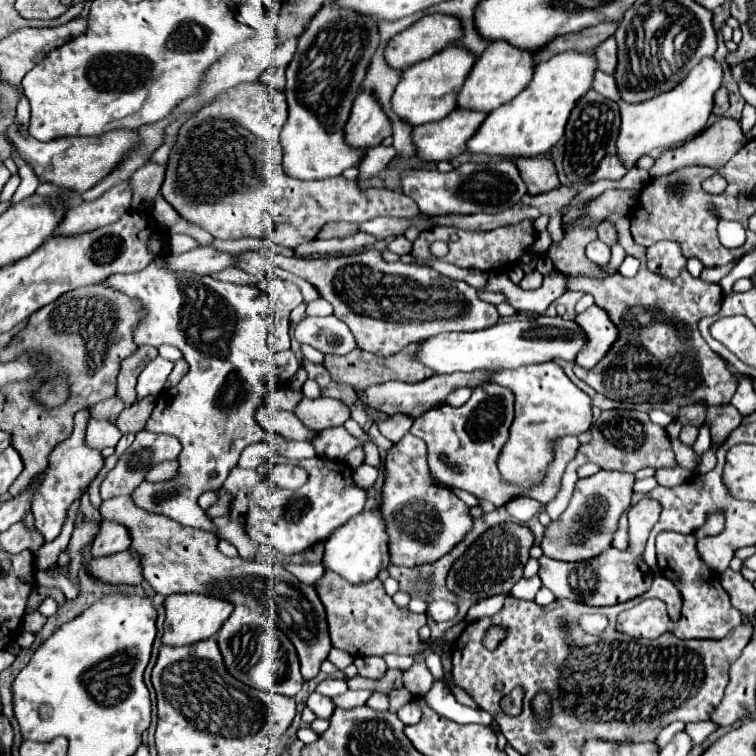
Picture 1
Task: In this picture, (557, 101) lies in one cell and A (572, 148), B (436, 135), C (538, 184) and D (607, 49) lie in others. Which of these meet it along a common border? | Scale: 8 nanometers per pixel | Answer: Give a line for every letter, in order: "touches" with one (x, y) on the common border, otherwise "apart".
A: touches (571, 111)
B: touches (474, 132)
C: touches (528, 157)
D: touches (596, 58)

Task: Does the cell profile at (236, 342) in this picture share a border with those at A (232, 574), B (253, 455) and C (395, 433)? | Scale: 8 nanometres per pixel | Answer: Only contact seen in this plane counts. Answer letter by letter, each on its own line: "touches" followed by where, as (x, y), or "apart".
A: touches (171, 518)
B: touches (249, 445)
C: apart

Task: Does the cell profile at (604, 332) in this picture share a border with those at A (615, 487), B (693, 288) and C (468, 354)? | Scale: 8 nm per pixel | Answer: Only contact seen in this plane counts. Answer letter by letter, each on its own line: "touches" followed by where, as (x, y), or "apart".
A: apart
B: touches (610, 345)
C: touches (585, 337)

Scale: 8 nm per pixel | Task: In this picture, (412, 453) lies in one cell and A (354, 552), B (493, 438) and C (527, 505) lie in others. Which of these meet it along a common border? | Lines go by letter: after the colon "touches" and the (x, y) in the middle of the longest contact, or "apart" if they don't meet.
A: touches (387, 534)
B: touches (426, 452)
C: apart

